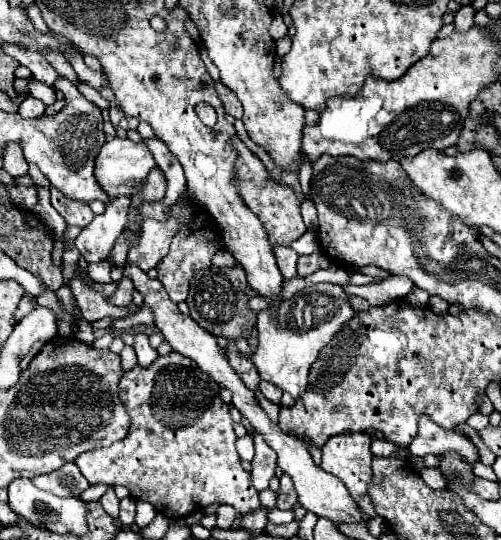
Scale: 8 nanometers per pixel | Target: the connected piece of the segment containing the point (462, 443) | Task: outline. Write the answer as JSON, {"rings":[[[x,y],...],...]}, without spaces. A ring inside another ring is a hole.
{"rings":[[[428,417],[420,419],[418,435],[410,443],[408,451],[410,451],[410,455],[416,455],[416,457],[424,457],[428,453],[442,455],[446,451],[456,451],[468,463],[478,461],[478,451],[468,437],[462,437],[456,431],[446,431],[446,429],[438,427],[436,423],[432,423]]]}

